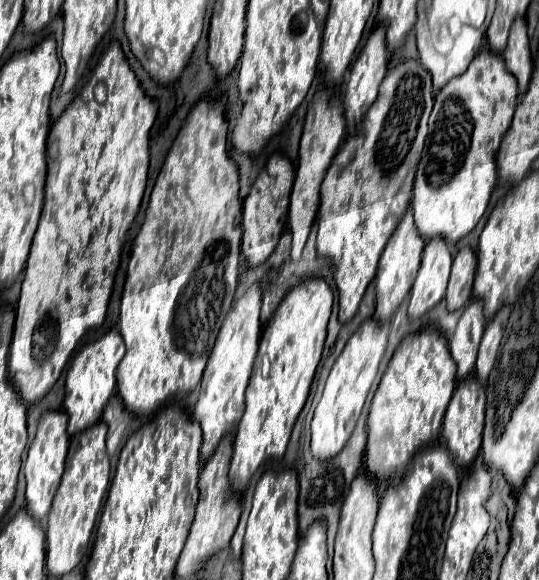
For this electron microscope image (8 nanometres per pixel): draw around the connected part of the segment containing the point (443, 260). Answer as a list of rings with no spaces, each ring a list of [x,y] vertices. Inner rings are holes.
[[[431,239],[425,245],[421,269],[411,289],[411,301],[409,301],[411,319],[423,317],[445,297],[451,263],[453,263],[453,257],[447,249],[445,239]]]

